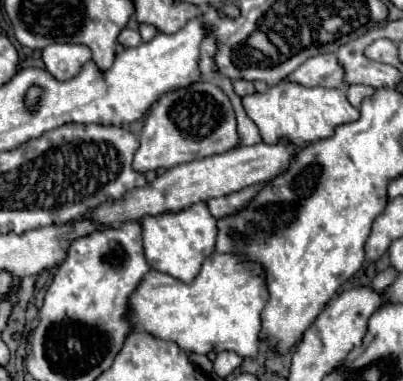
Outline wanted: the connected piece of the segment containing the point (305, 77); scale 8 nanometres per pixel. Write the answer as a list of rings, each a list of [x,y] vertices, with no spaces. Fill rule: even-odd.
[[[335,52],[317,54],[305,60],[295,72],[287,76],[291,82],[301,86],[325,86],[325,88],[345,88],[343,86],[343,66],[335,58]]]

